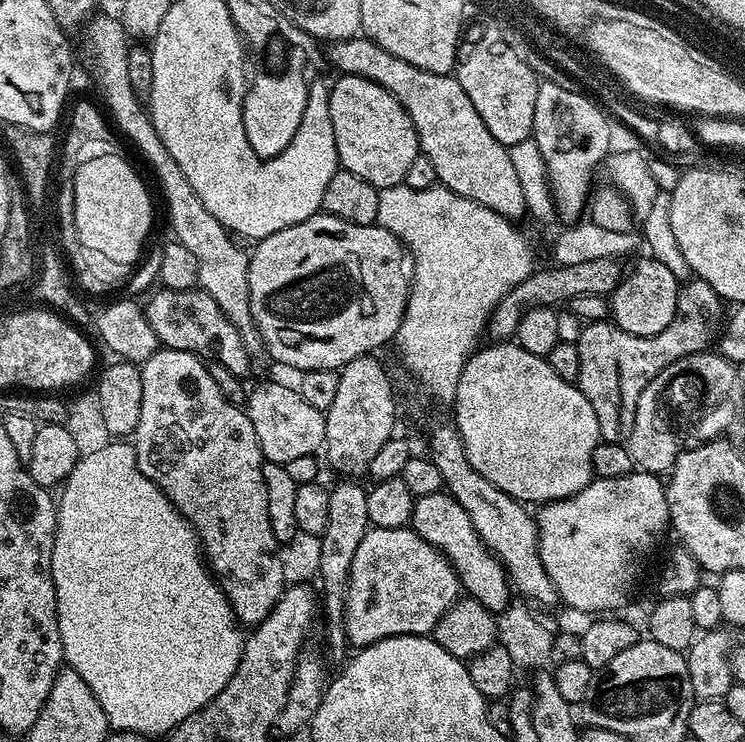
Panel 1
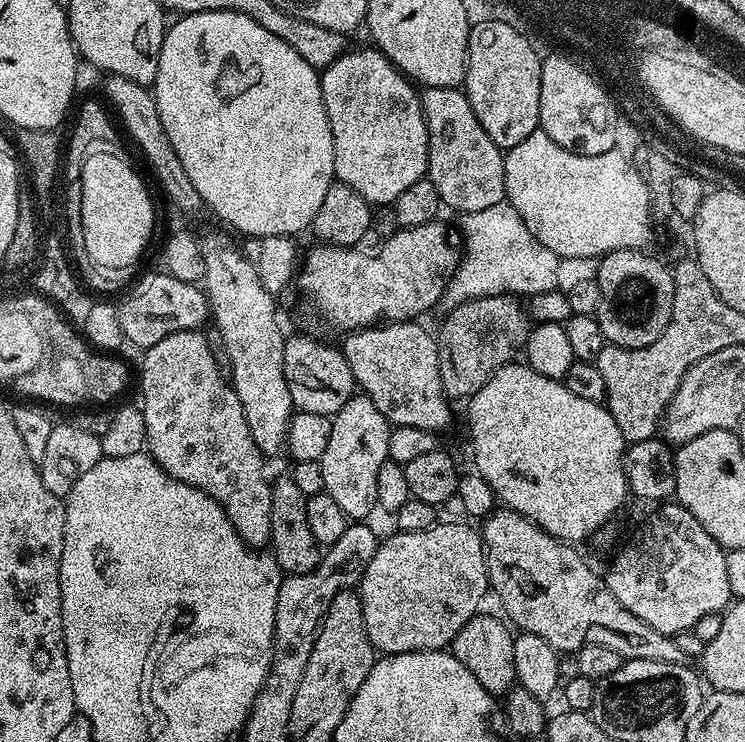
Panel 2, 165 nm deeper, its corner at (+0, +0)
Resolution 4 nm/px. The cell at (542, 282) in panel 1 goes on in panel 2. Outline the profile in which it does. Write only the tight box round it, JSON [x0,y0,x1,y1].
[436,293,532,400]

